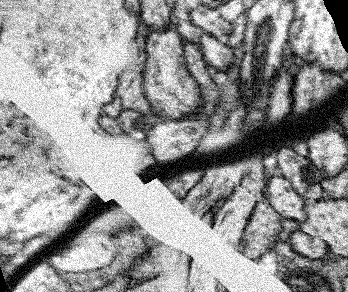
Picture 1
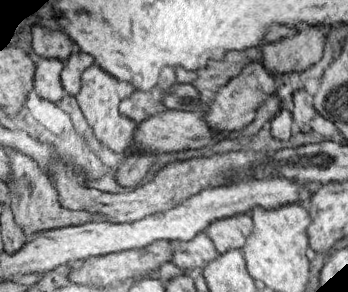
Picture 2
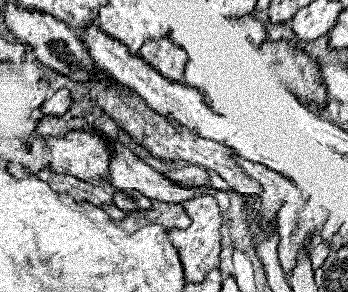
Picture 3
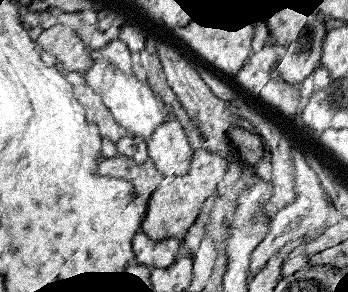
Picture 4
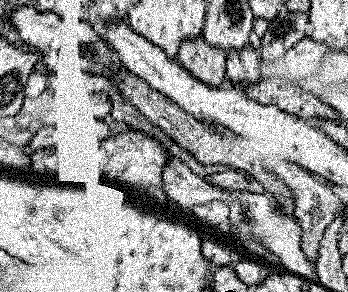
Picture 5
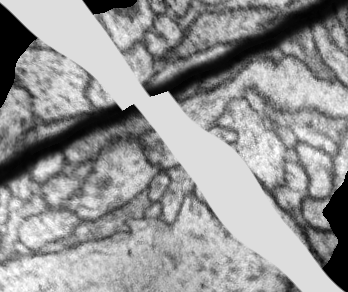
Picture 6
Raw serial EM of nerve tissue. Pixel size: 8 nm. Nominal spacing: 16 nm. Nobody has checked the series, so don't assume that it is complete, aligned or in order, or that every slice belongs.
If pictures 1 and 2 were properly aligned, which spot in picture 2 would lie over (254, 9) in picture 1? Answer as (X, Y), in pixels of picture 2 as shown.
(333, 144)

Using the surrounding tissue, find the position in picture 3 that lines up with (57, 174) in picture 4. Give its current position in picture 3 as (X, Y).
(99, 250)

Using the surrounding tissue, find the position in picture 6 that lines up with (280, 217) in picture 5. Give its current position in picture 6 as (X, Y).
(280, 68)

